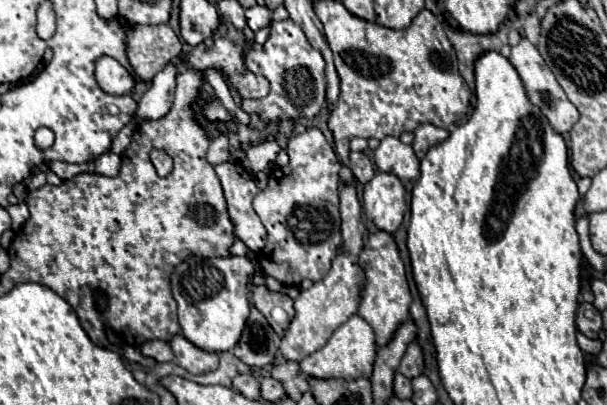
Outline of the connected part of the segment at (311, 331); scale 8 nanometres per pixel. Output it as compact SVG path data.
M340 185L340 213L342 213L342 251L336 255L336 259L332 261L332 269L328 271L326 277L322 277L320 281L316 281L310 289L300 291L298 299L294 301L294 309L296 309L296 317L292 321L292 325L288 327L288 333L284 335L282 343L280 343L280 353L288 359L288 361L302 361L304 357L308 357L310 353L314 353L316 349L324 347L328 337L338 329L338 325L342 325L344 321L348 321L360 305L360 293L364 289L364 269L358 263L358 255L362 251L362 235L364 235L364 225L360 221L360 201L352 185Z

